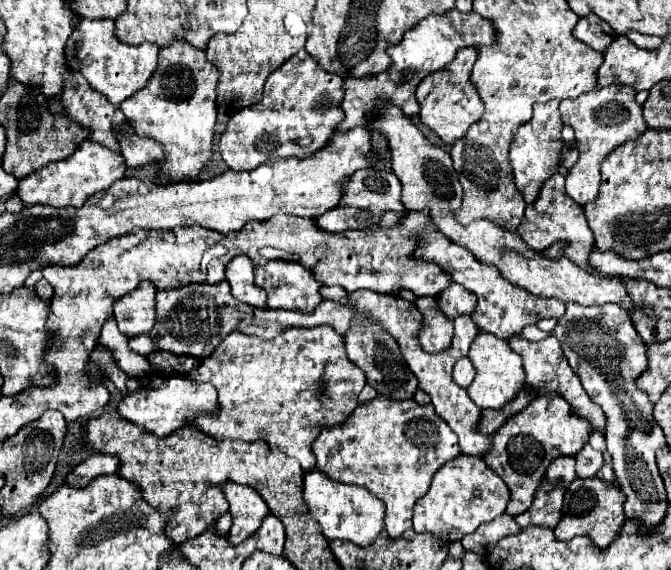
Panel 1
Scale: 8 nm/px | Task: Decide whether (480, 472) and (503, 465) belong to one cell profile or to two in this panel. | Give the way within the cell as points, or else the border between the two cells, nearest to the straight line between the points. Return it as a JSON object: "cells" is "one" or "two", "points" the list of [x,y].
{"cells":"two","points":[[483,457],[487,466],[490,466],[505,481],[505,484],[507,484],[511,491],[511,499],[509,500],[506,513]]}

